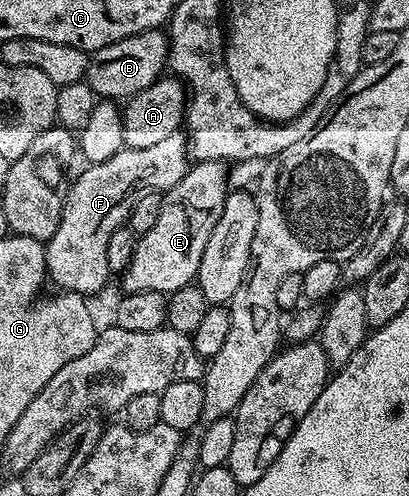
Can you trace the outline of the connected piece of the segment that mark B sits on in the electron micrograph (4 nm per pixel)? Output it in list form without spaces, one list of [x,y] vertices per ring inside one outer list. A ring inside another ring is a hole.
[[[158,28],[129,35],[129,39],[121,39],[117,43],[109,43],[109,47],[96,49],[87,62],[85,85],[88,85],[99,99],[126,99],[137,95],[164,76],[168,68],[168,44],[168,34]]]

